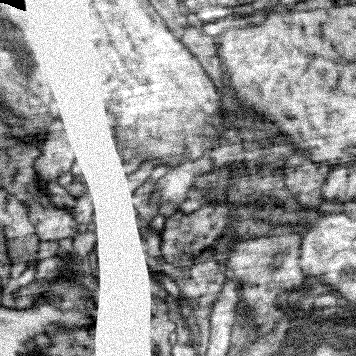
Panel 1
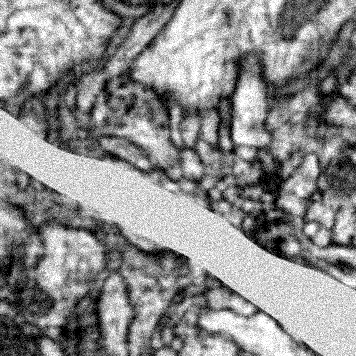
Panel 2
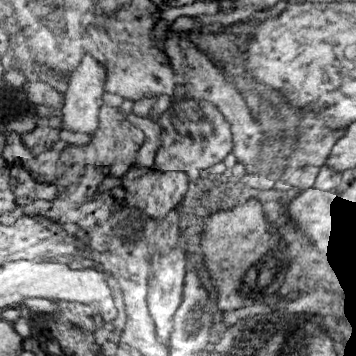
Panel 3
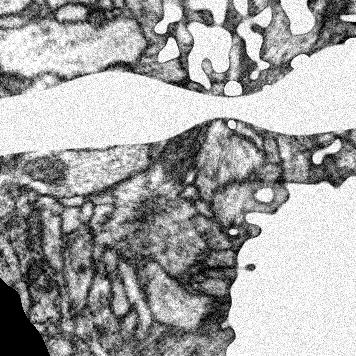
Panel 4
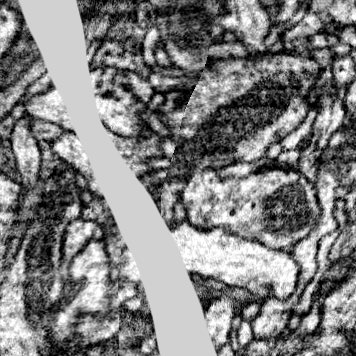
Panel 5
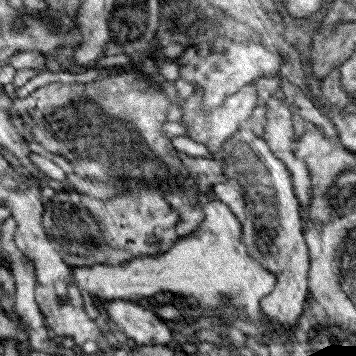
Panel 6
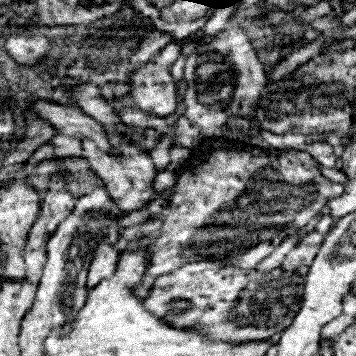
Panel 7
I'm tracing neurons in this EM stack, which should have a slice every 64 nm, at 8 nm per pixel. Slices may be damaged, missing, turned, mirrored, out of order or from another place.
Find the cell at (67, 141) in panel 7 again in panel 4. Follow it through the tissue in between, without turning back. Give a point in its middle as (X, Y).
(273, 172)

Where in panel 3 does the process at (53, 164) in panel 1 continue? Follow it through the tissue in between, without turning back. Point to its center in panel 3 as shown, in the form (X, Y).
(83, 98)

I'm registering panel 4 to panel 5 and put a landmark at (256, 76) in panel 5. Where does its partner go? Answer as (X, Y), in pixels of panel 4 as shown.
(150, 261)

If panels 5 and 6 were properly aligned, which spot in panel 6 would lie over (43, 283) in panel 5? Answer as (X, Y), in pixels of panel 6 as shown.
(260, 240)

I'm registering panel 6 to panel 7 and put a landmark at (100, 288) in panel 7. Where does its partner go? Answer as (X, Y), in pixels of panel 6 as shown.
(228, 213)

